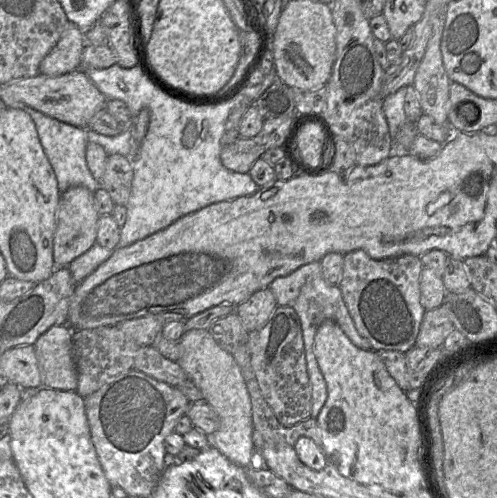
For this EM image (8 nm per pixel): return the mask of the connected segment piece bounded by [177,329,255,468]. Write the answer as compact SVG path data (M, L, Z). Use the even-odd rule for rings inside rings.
M207 329L187 330L179 340L181 357L177 363L189 379L200 389L204 400L219 417L218 430L211 437L211 444L231 462L248 468L255 461L252 439L253 421L250 395L234 357L222 349Z

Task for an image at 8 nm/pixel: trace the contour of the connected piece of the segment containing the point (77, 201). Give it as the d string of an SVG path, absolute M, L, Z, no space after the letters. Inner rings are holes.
M73 186L60 192L56 211L56 230L53 239L55 267L67 267L70 262L88 251L96 242L99 213L95 208L94 193L84 186Z

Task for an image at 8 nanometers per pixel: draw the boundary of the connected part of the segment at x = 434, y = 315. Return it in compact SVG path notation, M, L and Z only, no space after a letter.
M447 304L426 311L416 340L416 347L441 348L454 330L451 310Z

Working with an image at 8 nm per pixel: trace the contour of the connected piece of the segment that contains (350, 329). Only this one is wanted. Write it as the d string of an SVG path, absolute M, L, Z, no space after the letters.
M320 261L303 265L287 276L277 277L271 283L269 288L274 294L279 306L292 307L300 318L307 373L312 392L311 417L316 419L328 396L327 384L314 354L315 335L320 325L325 321L333 321L343 330L351 342L358 348L363 350L373 350L372 346L370 342L357 330L343 299L339 286L331 285L324 279Z

